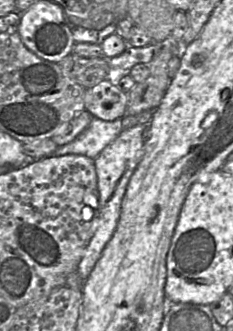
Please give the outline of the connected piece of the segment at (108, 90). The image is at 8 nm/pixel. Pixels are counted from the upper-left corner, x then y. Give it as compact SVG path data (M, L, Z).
M109 79L100 81L85 93L85 109L104 121L122 119L126 115L128 94Z

